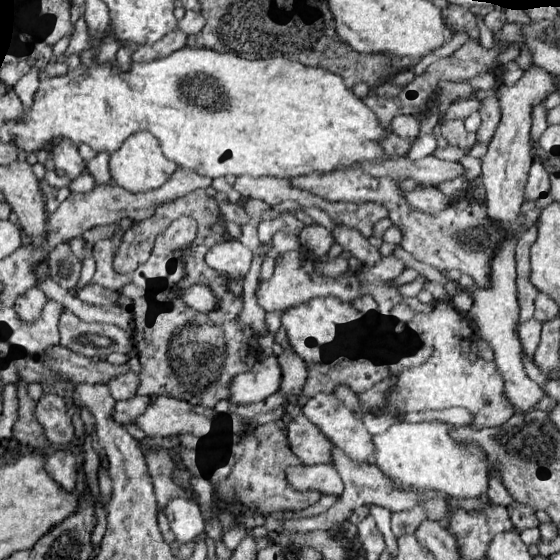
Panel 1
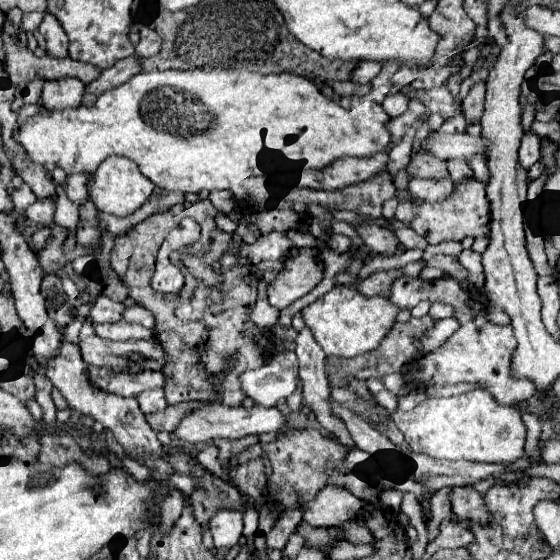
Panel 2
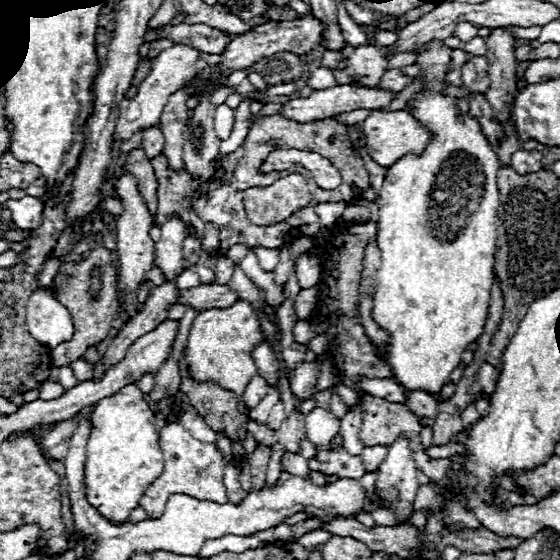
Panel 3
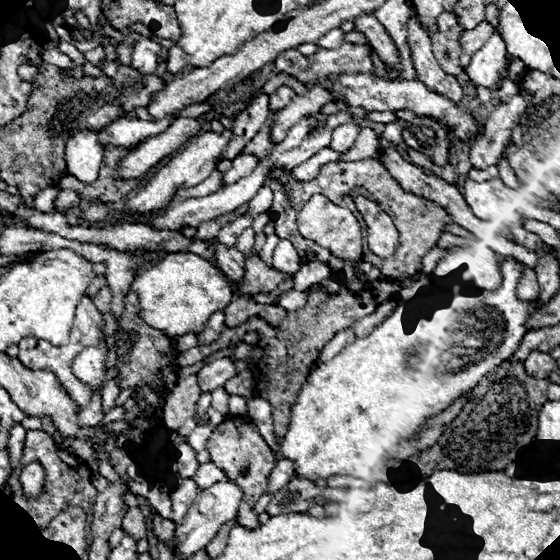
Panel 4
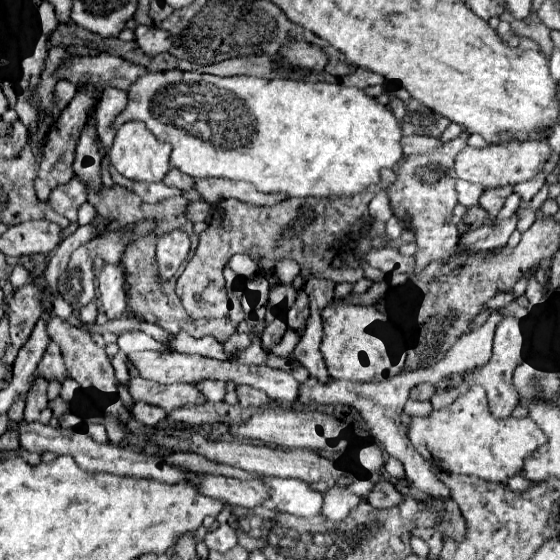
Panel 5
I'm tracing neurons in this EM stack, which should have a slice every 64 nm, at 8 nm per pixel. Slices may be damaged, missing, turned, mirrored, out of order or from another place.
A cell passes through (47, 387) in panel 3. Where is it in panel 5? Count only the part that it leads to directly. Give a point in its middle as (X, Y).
(384, 495)

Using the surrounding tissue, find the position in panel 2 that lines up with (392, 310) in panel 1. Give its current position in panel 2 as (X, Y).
(405, 289)

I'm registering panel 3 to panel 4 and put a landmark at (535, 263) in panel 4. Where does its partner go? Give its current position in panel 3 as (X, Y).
(448, 92)

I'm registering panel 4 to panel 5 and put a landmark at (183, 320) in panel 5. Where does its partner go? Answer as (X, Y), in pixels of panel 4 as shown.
(320, 189)

